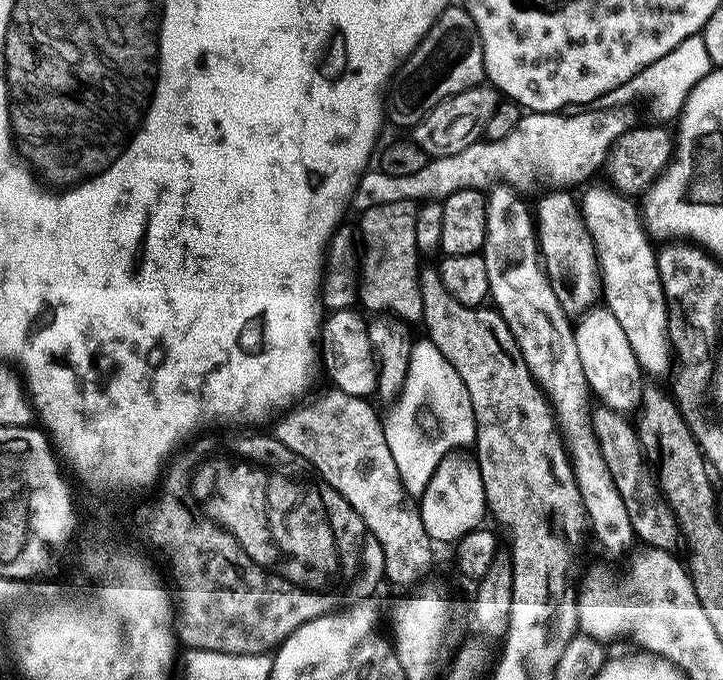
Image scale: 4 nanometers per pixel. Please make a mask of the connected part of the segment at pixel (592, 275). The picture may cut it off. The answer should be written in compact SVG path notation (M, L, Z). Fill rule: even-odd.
M552 190L534 204L537 241L542 242L542 263L554 290L554 298L569 314L582 314L601 299L600 267L596 262L596 247L584 225L577 197L568 190Z

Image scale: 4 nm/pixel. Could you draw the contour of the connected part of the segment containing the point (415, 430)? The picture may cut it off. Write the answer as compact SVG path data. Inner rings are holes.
M427 338L418 339L410 350L409 370L405 384L401 388L400 396L391 405L388 420L383 421L386 434L386 446L390 446L390 454L394 454L394 466L398 466L400 481L404 483L404 491L409 497L419 498L426 490L431 480L430 468L414 468L416 464L406 464L406 460L426 460L426 442L424 430L428 434L440 434L450 428L450 424L464 422L466 430L470 420L474 420L474 406L470 402L470 394L466 390L466 382L460 380L458 370L450 366L446 354L434 346L434 342Z

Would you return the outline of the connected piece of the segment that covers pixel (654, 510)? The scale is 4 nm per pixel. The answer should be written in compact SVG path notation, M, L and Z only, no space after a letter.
M605 406L593 407L590 412L592 431L598 440L602 458L606 462L606 470L618 486L618 494L622 494L622 502L626 502L626 511L630 516L630 526L635 532L635 539L641 540L648 548L675 549L678 544L678 529L672 511L662 499L662 493L654 479L653 473L644 465L646 454L640 446L636 429L628 416L622 412Z

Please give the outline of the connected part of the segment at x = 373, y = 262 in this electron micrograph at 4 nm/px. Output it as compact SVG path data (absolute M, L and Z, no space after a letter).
M403 200L402 202L386 202L382 206L374 206L368 208L364 212L359 213L358 219L360 219L360 232L358 228L358 240L364 243L364 250L362 246L362 259L358 264L358 300L362 305L365 304L369 308L372 314L391 314L393 317L399 318L404 322L411 322L410 320L419 321L424 315L422 310L422 294L420 293L420 270L422 267L421 253L416 246L416 235L414 234L414 222L416 221L417 205L411 200Z

